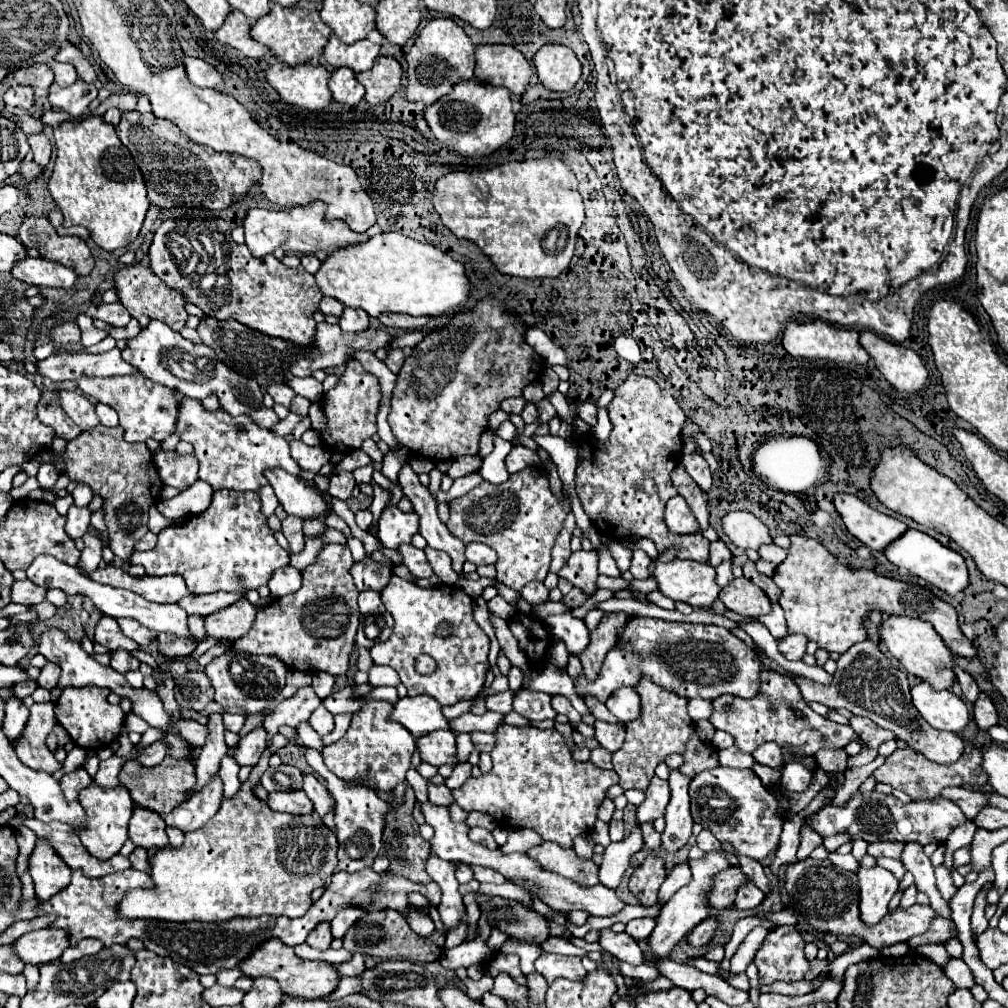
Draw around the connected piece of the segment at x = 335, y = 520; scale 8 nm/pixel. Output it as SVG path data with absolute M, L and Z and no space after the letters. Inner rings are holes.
M331 511L331 513L329 513L329 517L327 517L327 525L329 525L329 527L339 529L339 531L341 531L341 533L343 533L347 539L349 539L349 537L353 537L353 535L351 535L349 525L347 525L347 523L345 523L341 517L337 517L333 511Z

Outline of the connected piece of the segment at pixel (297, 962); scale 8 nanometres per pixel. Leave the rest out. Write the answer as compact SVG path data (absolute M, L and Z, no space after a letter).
M267 939L261 945L257 945L251 951L251 955L241 961L239 969L243 975L247 975L251 979L257 979L263 975L273 977L273 979L277 979L277 983L285 995L301 997L301 999L321 999L321 997L329 995L339 983L339 975L331 965L327 965L325 961L307 961L307 959L297 957L293 953L293 947L281 943L279 939Z

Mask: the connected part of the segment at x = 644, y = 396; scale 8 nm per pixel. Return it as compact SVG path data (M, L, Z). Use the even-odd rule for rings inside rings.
M631 373L615 389L615 397L607 405L607 411L613 423L609 441L583 443L583 437L577 439L577 495L591 523L601 535L609 535L613 539L625 539L631 535L647 537L657 545L657 551L677 545L679 559L707 563L709 541L701 533L679 537L671 533L663 521L665 503L677 495L669 473L681 459L681 429L687 421L679 403L651 377Z

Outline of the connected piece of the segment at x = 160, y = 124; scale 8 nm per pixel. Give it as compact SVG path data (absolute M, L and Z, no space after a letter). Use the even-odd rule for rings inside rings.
M127 111L117 125L121 143L131 151L137 167L147 183L147 197L159 209L203 207L223 211L235 201L245 199L249 189L261 179L261 165L241 155L217 153L185 137L171 121L159 119L153 113Z

